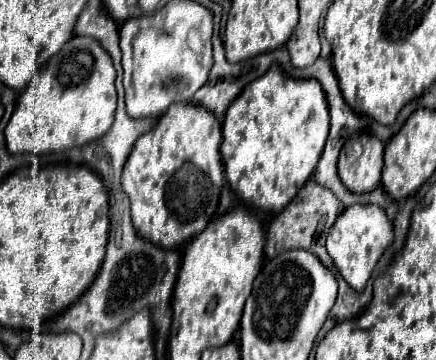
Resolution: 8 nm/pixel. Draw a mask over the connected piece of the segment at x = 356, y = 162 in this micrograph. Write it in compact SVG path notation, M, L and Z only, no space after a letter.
M357 132L339 154L339 178L351 192L363 194L379 186L383 142L369 132Z

